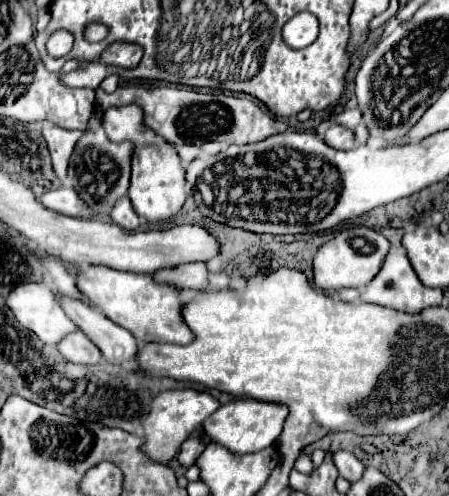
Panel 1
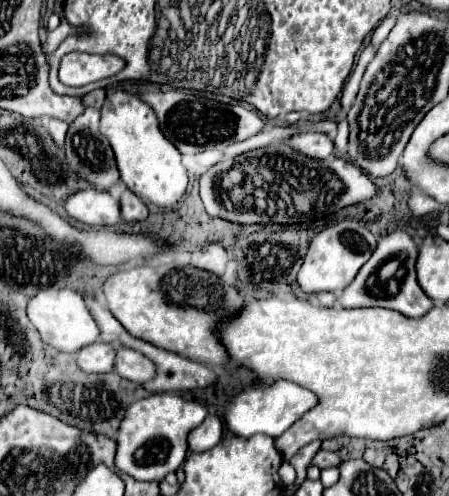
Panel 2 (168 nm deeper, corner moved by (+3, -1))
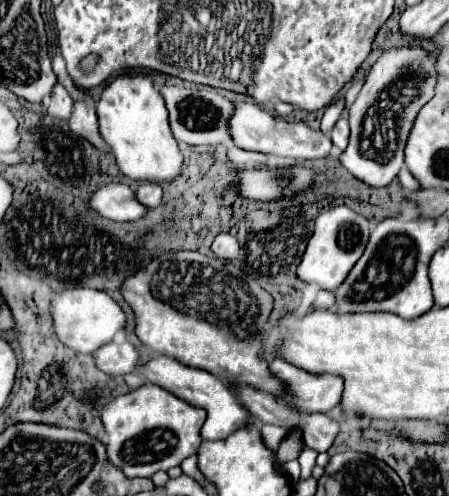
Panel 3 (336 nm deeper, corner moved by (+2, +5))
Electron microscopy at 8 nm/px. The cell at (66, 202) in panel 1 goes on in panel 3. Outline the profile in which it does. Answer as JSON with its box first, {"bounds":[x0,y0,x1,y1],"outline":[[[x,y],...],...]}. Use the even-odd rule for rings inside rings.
{"bounds":[90,184,148,222],"outline":[[[108,184],[100,188],[92,196],[90,206],[114,222],[130,222],[148,214],[148,208],[138,202],[136,190],[128,184]]]}

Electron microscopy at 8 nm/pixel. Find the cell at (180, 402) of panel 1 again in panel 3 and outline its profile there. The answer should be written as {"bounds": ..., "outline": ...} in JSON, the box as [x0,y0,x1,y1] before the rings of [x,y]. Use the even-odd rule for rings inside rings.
{"bounds":[102,384,206,478],"outline":[[[146,384],[136,390],[130,390],[128,394],[122,394],[114,398],[104,410],[102,410],[102,424],[108,434],[106,442],[106,454],[114,466],[118,466],[128,478],[134,476],[152,476],[158,470],[170,470],[172,466],[180,466],[184,458],[192,456],[198,452],[198,446],[202,444],[200,438],[200,428],[206,420],[206,410],[196,408],[172,392],[156,386],[156,384]]]}

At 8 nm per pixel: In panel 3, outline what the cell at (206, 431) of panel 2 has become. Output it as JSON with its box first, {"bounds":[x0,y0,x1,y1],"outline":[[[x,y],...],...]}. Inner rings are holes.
{"bounds":[140,356,252,440],"outline":[[[166,356],[152,358],[150,362],[142,364],[140,370],[150,378],[152,384],[166,388],[166,390],[174,392],[178,398],[182,398],[194,406],[200,406],[208,412],[206,422],[204,422],[202,432],[200,432],[204,440],[222,440],[222,438],[230,436],[234,430],[240,430],[240,426],[252,424],[250,412],[242,406],[242,402],[238,402],[238,396],[234,394],[234,390],[226,382],[216,378],[214,374],[208,374],[206,370],[184,366],[184,364],[180,364],[172,358],[166,358]]]}

